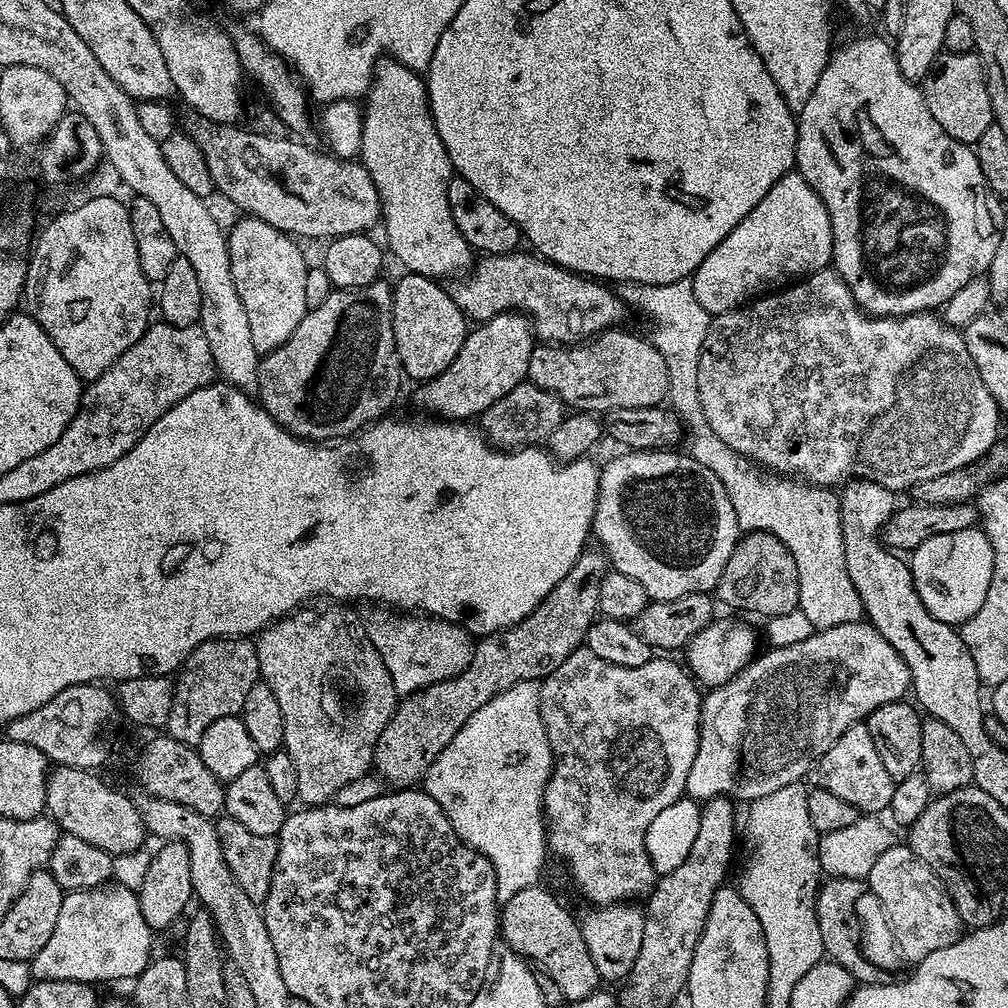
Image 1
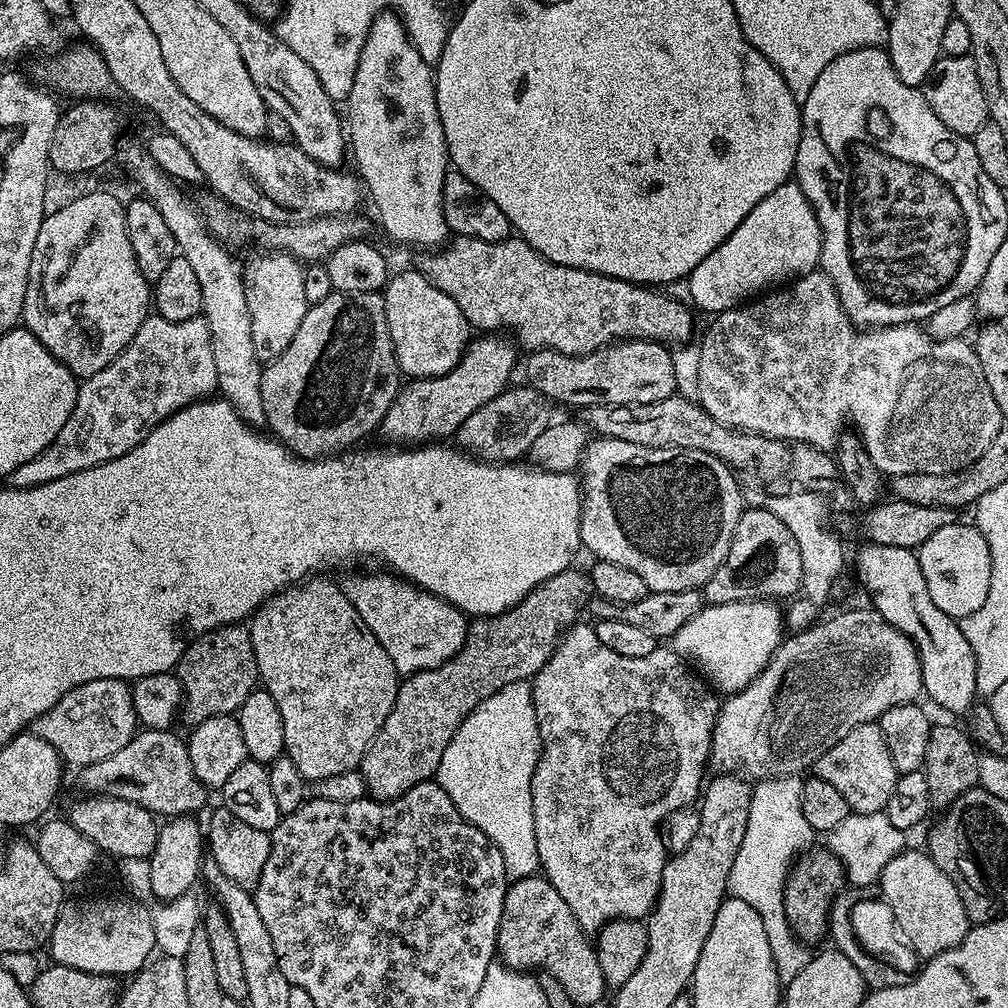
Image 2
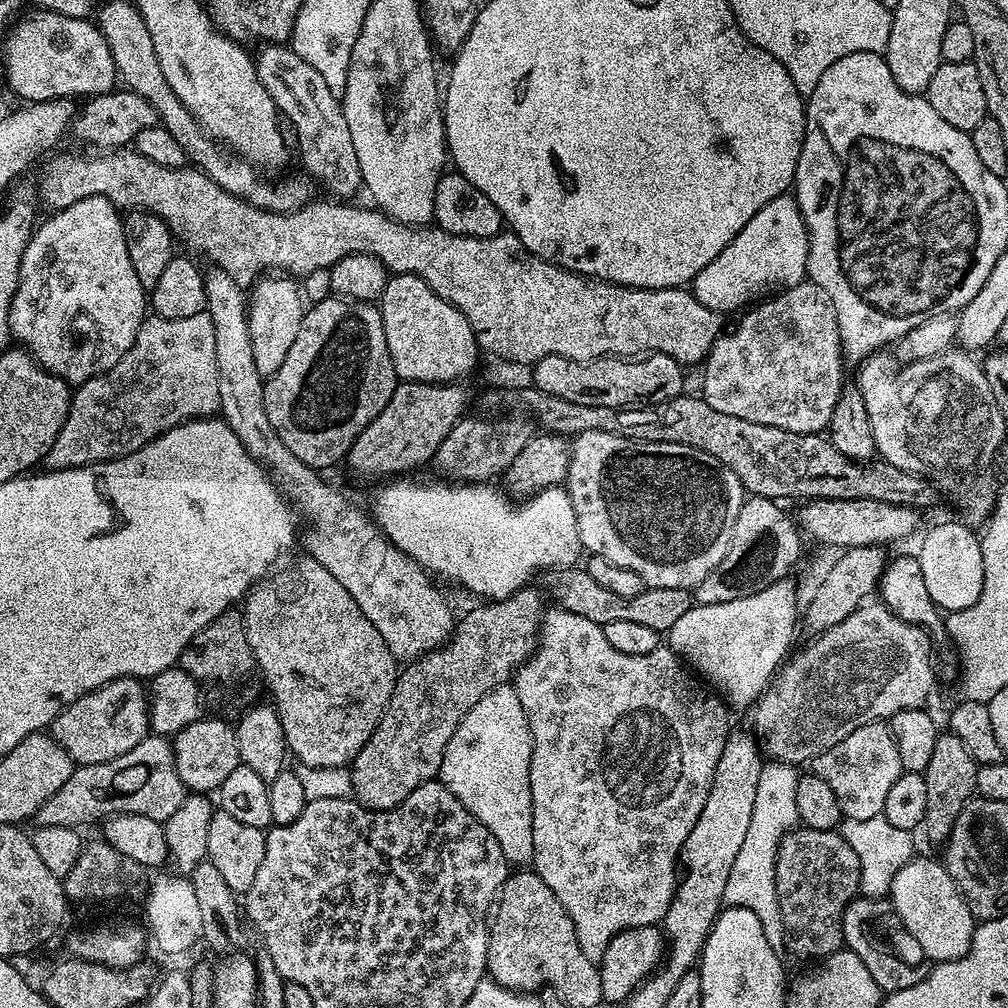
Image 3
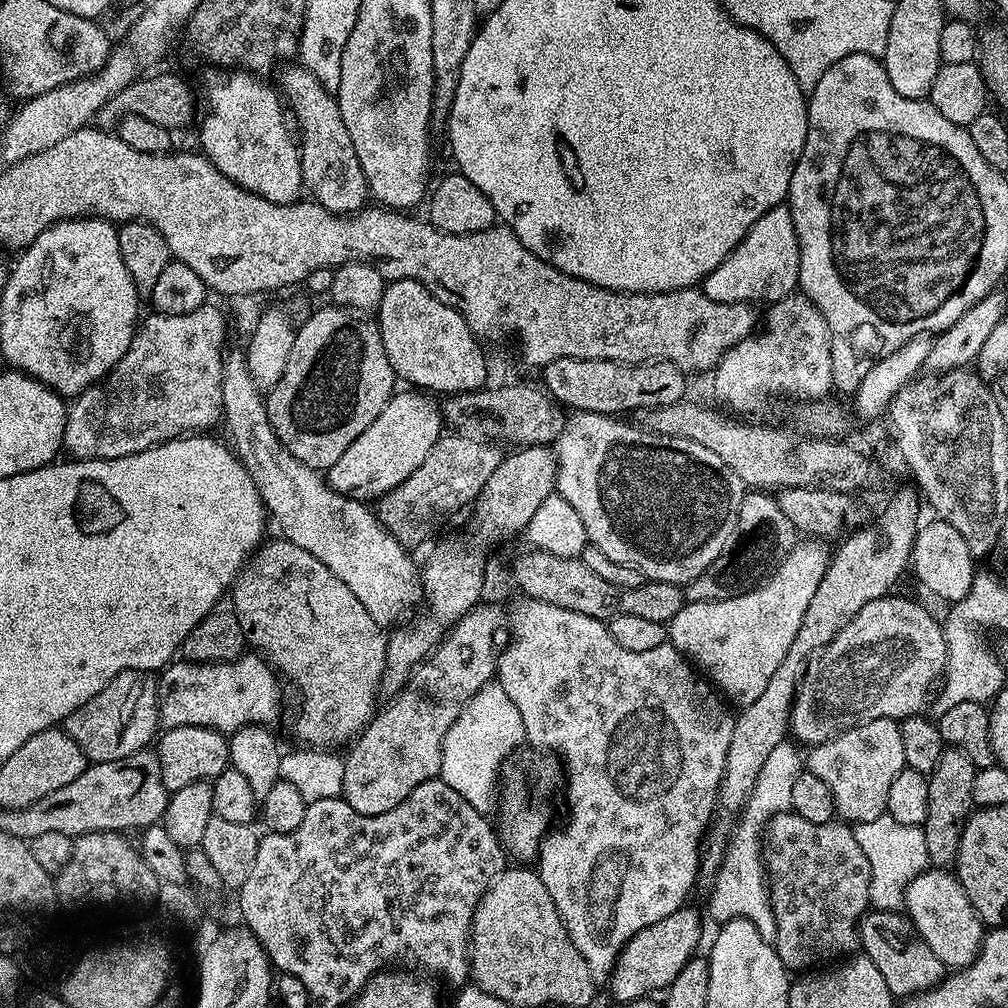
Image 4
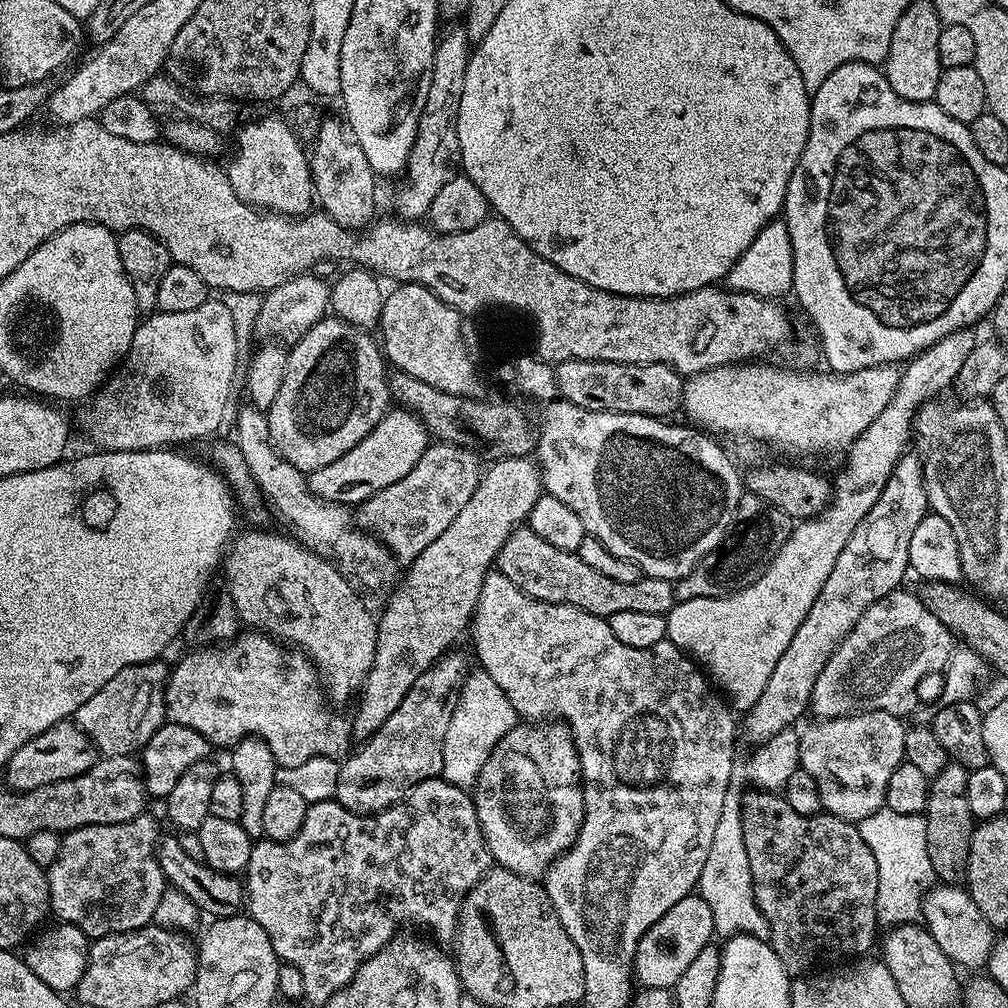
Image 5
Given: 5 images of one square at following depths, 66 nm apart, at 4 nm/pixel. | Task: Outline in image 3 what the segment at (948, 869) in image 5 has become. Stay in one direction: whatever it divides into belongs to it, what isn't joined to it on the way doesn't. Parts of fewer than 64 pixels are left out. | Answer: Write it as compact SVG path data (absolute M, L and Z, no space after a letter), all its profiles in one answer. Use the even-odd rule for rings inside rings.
M944 730L937 735L934 751L930 757L930 766L922 773L926 782L926 814L922 832L928 835L928 840L937 846L943 845L954 830L954 822L958 822L958 814L967 806L968 801L977 795L976 791L976 759L962 746L962 741L950 730Z

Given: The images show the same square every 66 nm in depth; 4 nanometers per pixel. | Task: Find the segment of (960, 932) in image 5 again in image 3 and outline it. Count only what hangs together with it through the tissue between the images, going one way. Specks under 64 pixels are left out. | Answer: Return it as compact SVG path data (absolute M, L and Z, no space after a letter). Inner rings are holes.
M919 856L908 860L906 866L894 874L890 901L896 907L896 916L904 923L905 930L916 939L917 946L932 962L957 960L970 950L977 921L956 880L950 878L943 863L939 859L927 860Z

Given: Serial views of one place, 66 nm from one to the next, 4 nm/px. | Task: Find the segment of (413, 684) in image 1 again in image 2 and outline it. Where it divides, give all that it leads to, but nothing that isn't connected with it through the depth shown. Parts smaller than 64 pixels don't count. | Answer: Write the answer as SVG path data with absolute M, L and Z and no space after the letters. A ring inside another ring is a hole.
M388 570L368 572L365 576L352 576L343 581L346 598L358 610L362 622L382 642L382 650L394 662L397 673L407 678L415 672L425 672L442 666L462 650L466 643L469 617L437 593L419 587Z

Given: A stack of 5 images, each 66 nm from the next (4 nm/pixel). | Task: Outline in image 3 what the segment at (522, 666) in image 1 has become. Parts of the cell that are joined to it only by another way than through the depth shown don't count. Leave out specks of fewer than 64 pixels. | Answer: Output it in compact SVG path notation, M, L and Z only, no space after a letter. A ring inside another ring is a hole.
M525 586L507 600L480 602L454 624L454 635L447 642L411 661L408 668L399 673L394 694L370 738L351 762L352 796L373 812L385 812L402 803L409 794L427 780L440 775L442 758L454 730L462 718L490 690L507 684L514 673L536 651L540 634L540 622L546 611L545 597L539 587Z

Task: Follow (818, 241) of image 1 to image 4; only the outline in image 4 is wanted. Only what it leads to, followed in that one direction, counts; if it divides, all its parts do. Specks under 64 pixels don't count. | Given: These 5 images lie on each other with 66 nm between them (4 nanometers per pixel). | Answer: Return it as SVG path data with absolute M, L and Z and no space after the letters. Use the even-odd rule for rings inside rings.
M771 208L750 226L739 246L702 282L706 298L727 304L752 304L756 300L775 302L793 295L800 282L800 247L790 210Z

